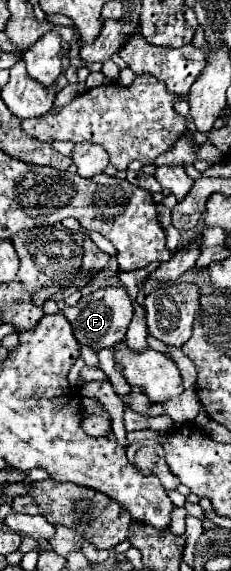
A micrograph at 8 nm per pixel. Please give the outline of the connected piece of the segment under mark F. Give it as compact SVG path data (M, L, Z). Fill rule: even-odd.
M109 286L109 288L99 288L93 294L83 296L75 306L65 306L63 314L73 326L73 334L77 342L87 344L97 354L99 350L107 346L115 346L125 338L127 326L133 318L133 306L123 286Z

